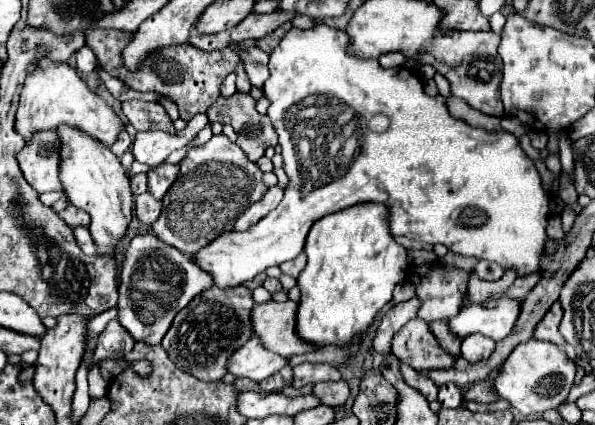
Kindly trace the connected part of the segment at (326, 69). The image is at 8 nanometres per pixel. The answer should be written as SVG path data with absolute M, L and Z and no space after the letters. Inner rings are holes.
M321 23L321 25L315 25L311 29L295 29L295 27L289 29L285 33L285 37L281 39L281 43L273 49L271 59L269 59L271 75L267 79L267 89L263 85L263 93L267 93L267 97L271 101L267 115L271 117L273 127L279 133L279 145L283 149L281 155L283 155L283 161L285 161L283 169L289 175L289 185L285 189L285 197L283 197L283 201L277 205L277 209L273 213L265 215L259 223L249 227L247 231L225 233L221 237L217 237L213 243L209 243L209 247L203 247L197 253L197 259L195 259L197 265L201 269L213 273L213 279L215 279L217 287L237 287L237 285L241 285L245 281L251 281L257 273L263 273L267 267L273 267L273 265L279 265L283 261L291 261L293 257L297 257L303 251L305 237L307 237L311 225L317 219L321 219L321 217L325 217L329 213L337 213L341 209L353 207L357 203L369 203L371 201L371 203L383 203L387 207L389 227L391 227L391 235L393 237L403 235L403 237L409 237L409 239L415 239L415 241L423 241L423 243L431 243L431 245L443 243L453 253L473 255L473 257L479 257L479 259L495 261L495 263L499 263L505 269L515 267L519 271L519 275L537 271L539 269L539 259L541 259L541 253L543 253L543 247L545 247L545 241L547 241L545 227L547 227L547 219L551 215L549 213L549 195L543 191L541 177L539 177L533 161L519 147L517 137L507 133L507 131L487 133L483 129L467 125L461 119L451 117L451 113L447 111L447 105L445 105L445 97L441 97L441 95L429 97L423 91L423 83L421 83L421 79L419 79L419 75L415 71L411 71L409 67L385 69L385 67L379 65L377 59L353 59L351 55L347 55L347 45L349 45L349 35L345 31L333 29L333 27L327 27L327 25ZM375 113L385 113L385 115L391 117L389 131L373 133L371 129L365 129L365 133L363 133L363 119L369 121L371 115L375 115Z

